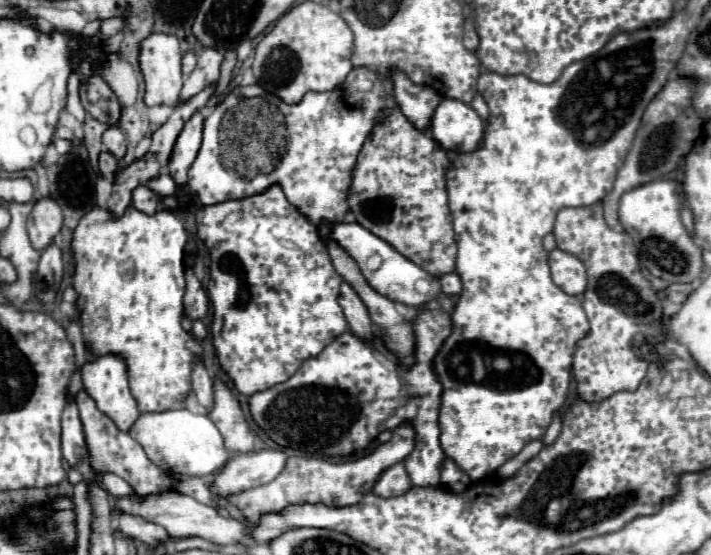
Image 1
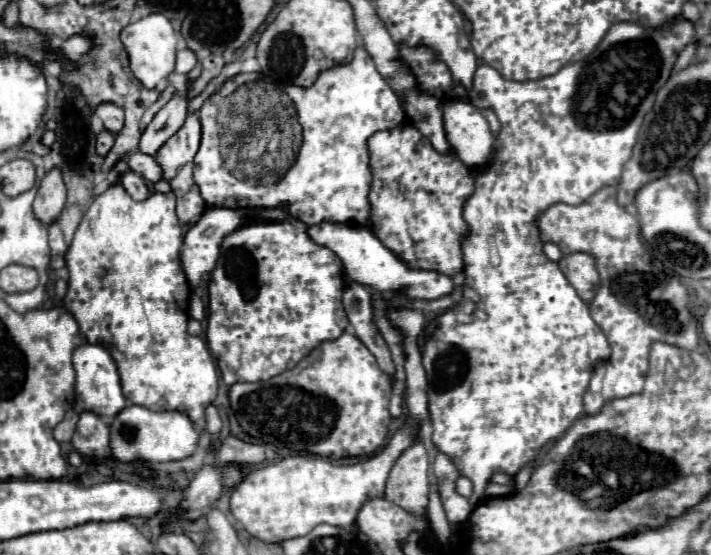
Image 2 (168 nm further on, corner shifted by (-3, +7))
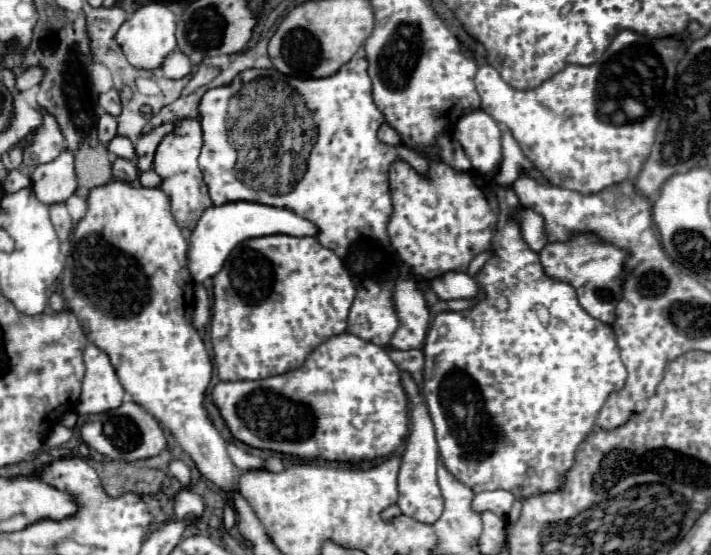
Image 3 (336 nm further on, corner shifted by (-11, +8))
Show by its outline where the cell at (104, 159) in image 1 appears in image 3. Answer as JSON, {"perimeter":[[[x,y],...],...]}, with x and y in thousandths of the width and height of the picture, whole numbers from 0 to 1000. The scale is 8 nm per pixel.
{"perimeter":[[[152,204],[141,207],[135,232],[138,232],[138,250],[141,250],[143,258],[152,258],[158,247],[163,247],[163,222],[166,222],[166,218],[163,218],[160,207],[152,207]]]}

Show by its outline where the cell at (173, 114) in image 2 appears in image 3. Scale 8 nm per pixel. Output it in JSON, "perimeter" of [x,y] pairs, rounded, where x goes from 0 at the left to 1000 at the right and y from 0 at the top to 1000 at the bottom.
{"perimeter":[[[245,222],[225,225],[225,229],[219,229],[217,236],[211,236],[208,243],[200,243],[197,254],[191,254],[191,279],[194,279],[191,301],[194,301],[194,308],[208,308],[208,305],[214,305],[217,272],[219,272],[222,258],[228,254],[228,247],[231,247],[233,240],[239,240],[239,236],[245,236]]]}

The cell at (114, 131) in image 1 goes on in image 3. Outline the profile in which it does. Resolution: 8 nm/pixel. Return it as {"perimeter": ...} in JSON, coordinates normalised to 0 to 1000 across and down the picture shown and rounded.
{"perimeter":[[[155,160],[155,164],[149,164],[149,168],[141,168],[138,186],[141,186],[141,193],[143,193],[149,204],[155,204],[155,207],[160,207],[160,211],[166,211],[169,200],[172,200],[169,168],[166,168],[163,160]]]}

